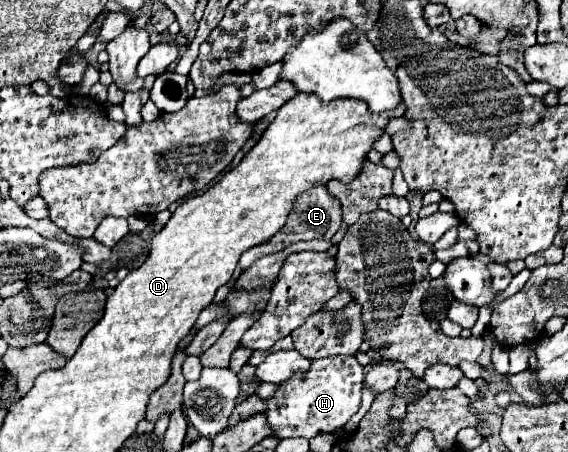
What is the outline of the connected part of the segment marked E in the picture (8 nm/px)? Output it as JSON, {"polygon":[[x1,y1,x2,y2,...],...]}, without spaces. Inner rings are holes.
{"polygon":[[316,184,314,188,302,192,300,196,296,196,294,200,294,208,292,212,288,214,288,220,284,224,284,228,280,232,276,232,276,236,272,236,272,240,260,244,260,246,254,246,250,250,246,250,240,258,240,266,242,270,246,270,254,260,258,260,260,256,266,256,266,254,272,254,272,252,280,252,284,250,288,244,292,242,298,242,298,240,312,240,312,238,322,238,322,240,330,240,338,228,340,228,340,222,342,222,342,210,340,210,340,202,328,192,326,184]]}

